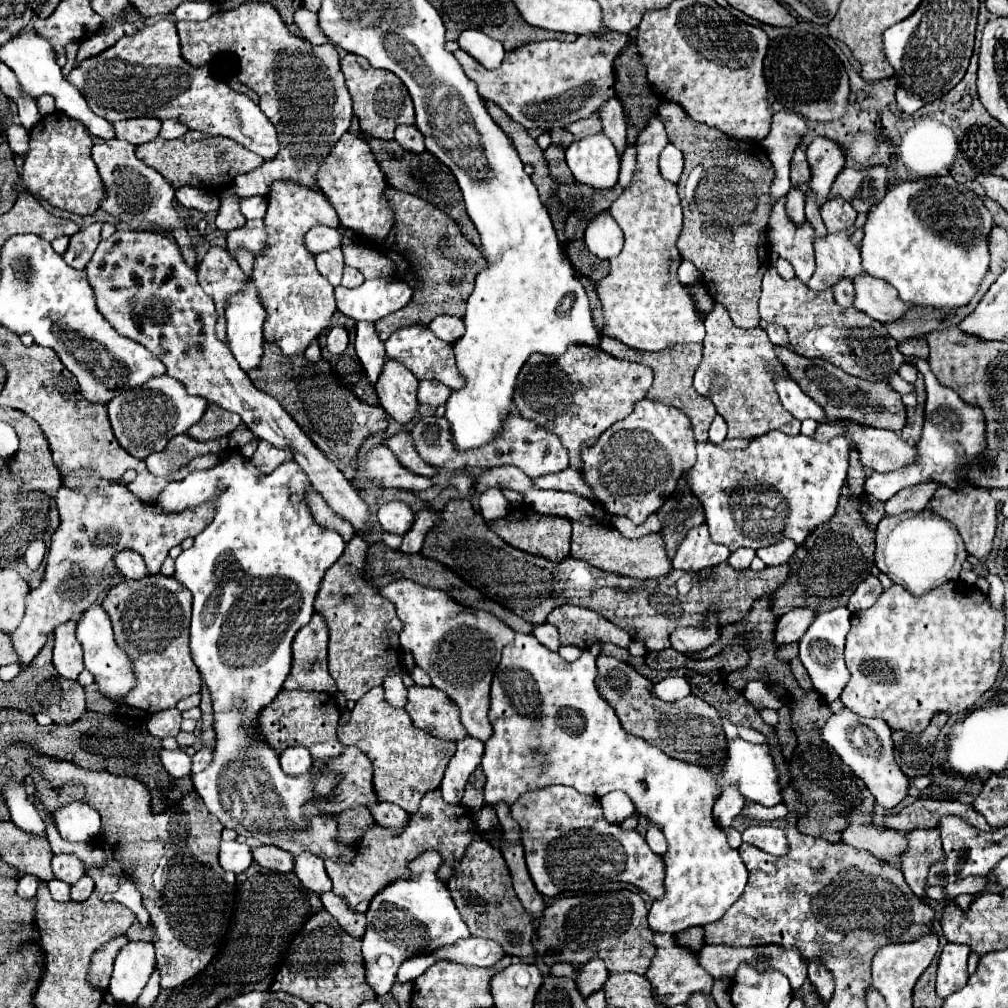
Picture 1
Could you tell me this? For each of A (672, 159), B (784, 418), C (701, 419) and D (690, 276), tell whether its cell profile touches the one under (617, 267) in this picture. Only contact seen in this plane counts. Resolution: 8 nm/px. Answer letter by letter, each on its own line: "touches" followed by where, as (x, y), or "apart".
A: touches (659, 169)
B: touches (704, 329)
C: touches (648, 350)
D: touches (677, 275)

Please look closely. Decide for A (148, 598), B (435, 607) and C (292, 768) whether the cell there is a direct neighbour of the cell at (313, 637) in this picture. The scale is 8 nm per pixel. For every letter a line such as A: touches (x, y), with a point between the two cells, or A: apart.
A: apart
B: apart
C: apart

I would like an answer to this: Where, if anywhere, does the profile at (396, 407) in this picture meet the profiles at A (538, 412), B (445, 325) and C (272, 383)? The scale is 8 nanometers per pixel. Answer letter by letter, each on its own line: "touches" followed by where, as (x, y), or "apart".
A: apart
B: apart
C: touches (383, 408)

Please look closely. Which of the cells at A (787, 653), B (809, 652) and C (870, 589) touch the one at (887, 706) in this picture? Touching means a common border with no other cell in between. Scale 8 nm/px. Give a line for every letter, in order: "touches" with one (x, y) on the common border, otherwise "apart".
A: apart
B: touches (844, 656)
C: touches (871, 605)

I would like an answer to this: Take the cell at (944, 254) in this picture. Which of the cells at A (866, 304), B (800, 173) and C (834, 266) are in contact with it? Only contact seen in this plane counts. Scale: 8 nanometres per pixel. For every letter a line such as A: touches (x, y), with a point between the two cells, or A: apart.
A: touches (891, 286)
B: apart
C: touches (860, 259)

